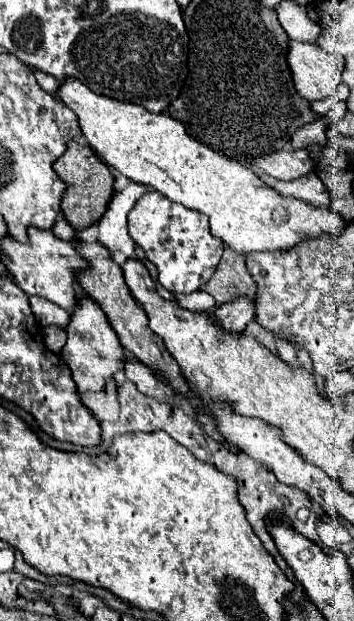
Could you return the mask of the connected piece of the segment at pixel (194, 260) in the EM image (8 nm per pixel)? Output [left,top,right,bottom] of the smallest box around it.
[128,190,224,294]

